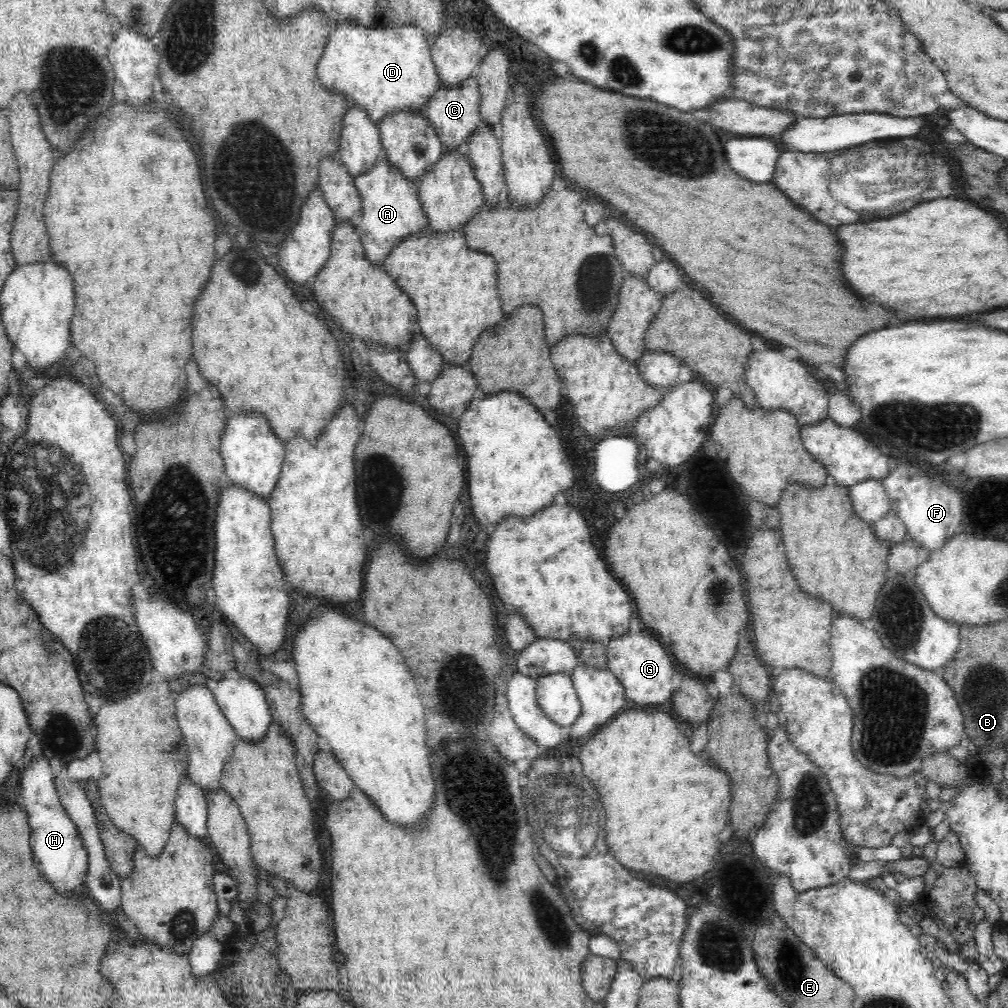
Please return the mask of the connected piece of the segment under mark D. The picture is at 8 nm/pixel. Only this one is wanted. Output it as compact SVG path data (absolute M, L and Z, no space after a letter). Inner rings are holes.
M352 23L336 24L332 27L327 43L317 66L318 81L326 84L329 92L344 95L350 105L358 104L370 119L380 126L380 121L394 112L422 112L431 96L440 88L438 73L431 57L431 42L424 30L414 24L396 28L362 27Z

